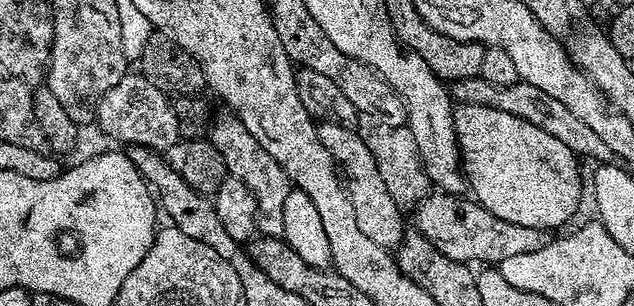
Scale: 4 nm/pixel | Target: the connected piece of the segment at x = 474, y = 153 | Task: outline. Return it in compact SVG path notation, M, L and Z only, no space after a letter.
M456 104L452 109L452 117L456 140L460 144L462 171L477 204L506 222L518 222L518 226L534 226L545 230L562 227L575 214L580 204L580 168L576 165L578 157L562 146L558 138L494 106Z

